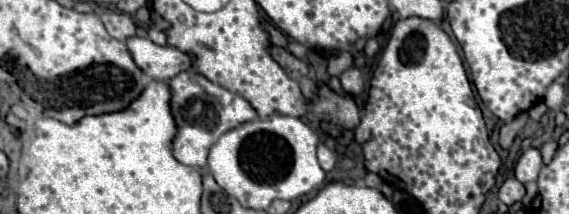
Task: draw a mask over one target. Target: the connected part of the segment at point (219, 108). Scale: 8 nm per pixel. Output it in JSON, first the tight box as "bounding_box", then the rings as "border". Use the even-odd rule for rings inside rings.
{"bounding_box":[169,71,257,167],"border":[[[183,71],[175,75],[169,81],[173,89],[171,97],[171,111],[175,117],[175,123],[179,127],[177,137],[173,139],[173,155],[177,161],[183,165],[191,167],[205,167],[207,165],[207,155],[211,145],[229,129],[239,127],[241,123],[253,121],[257,117],[255,109],[239,95],[207,81],[203,75],[193,73],[193,71]]]}

